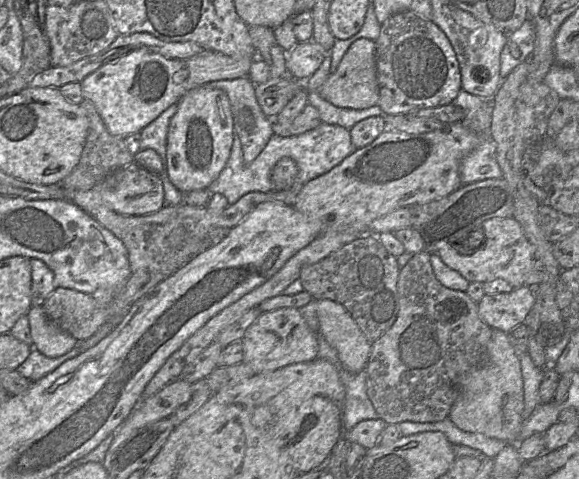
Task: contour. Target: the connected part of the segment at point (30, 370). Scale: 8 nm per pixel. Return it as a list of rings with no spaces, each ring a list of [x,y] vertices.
[[[78,343],[66,354],[55,358],[49,358],[33,348],[28,358],[16,370],[23,377],[35,382],[54,371],[67,360],[78,356],[81,352],[81,346]]]

